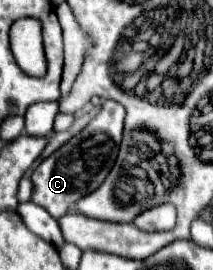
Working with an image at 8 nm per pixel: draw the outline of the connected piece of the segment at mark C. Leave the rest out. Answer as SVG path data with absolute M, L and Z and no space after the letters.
M105 100L101 104L99 114L77 136L73 136L65 146L61 146L57 152L45 158L33 170L33 176L31 176L35 184L33 202L45 208L51 216L61 218L63 214L71 212L77 200L81 200L83 196L91 194L97 186L101 186L101 182L107 178L109 170L113 168L119 152L123 118L125 118L125 108L115 100Z

